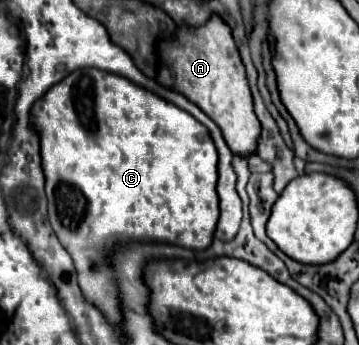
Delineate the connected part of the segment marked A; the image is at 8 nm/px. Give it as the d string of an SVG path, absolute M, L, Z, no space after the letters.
M213 17L205 27L187 29L177 27L177 39L157 45L159 49L159 81L169 83L171 89L185 95L191 103L203 109L221 129L229 149L247 159L257 151L261 123L253 111L253 97L245 73L245 65L231 37L231 29Z

